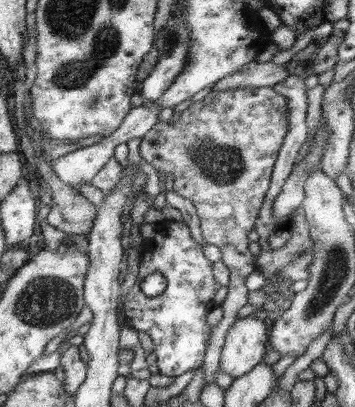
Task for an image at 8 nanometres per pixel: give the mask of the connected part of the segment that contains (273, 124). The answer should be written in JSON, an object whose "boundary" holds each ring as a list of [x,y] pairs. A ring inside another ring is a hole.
{"boundary":[[[258,87],[258,88],[235,88],[234,90],[223,90],[222,92],[211,91],[209,95],[207,95],[204,100],[200,100],[199,102],[194,102],[189,108],[186,108],[182,113],[174,113],[172,118],[168,120],[168,122],[158,122],[141,140],[140,142],[140,157],[143,160],[148,162],[154,169],[164,172],[165,174],[172,174],[174,176],[174,185],[172,190],[174,192],[184,198],[188,198],[192,204],[194,204],[197,214],[200,217],[200,224],[202,229],[202,236],[206,241],[207,246],[216,245],[220,249],[222,253],[221,262],[229,268],[230,278],[229,283],[227,284],[227,295],[224,299],[224,302],[221,304],[223,310],[223,316],[221,321],[214,326],[212,330],[212,334],[209,338],[209,347],[206,349],[206,358],[205,362],[202,365],[203,368],[203,382],[205,384],[215,383],[215,374],[219,369],[219,362],[221,359],[221,350],[225,343],[226,335],[230,328],[233,327],[233,323],[237,322],[238,312],[240,312],[240,308],[244,308],[246,306],[248,300],[248,288],[246,287],[246,278],[249,274],[252,274],[254,270],[257,270],[257,266],[252,264],[252,254],[250,254],[250,250],[248,250],[248,234],[252,232],[252,228],[254,228],[254,224],[256,224],[256,219],[258,218],[260,207],[264,202],[264,196],[266,196],[266,190],[270,189],[270,182],[272,177],[272,172],[274,172],[275,162],[277,160],[280,146],[282,146],[282,142],[284,142],[284,136],[288,133],[288,118],[286,113],[288,113],[286,97],[278,94],[273,87]]]}

